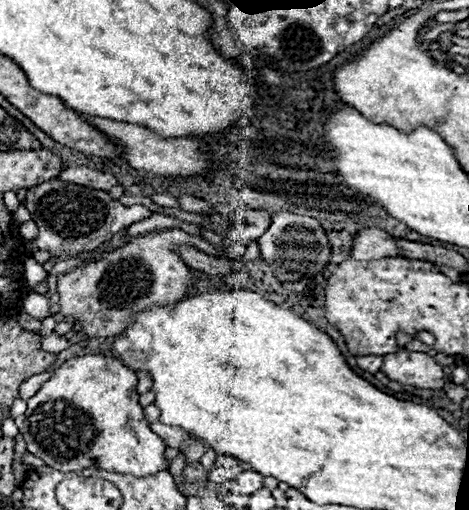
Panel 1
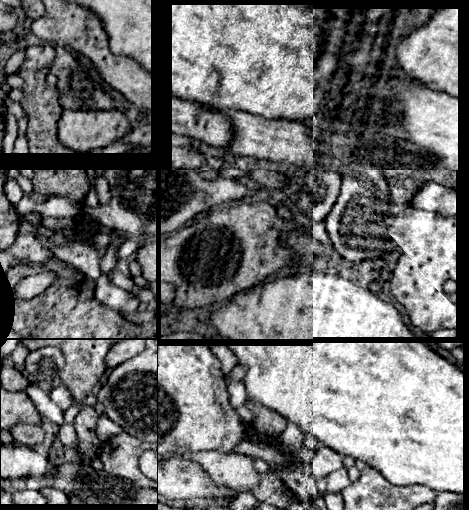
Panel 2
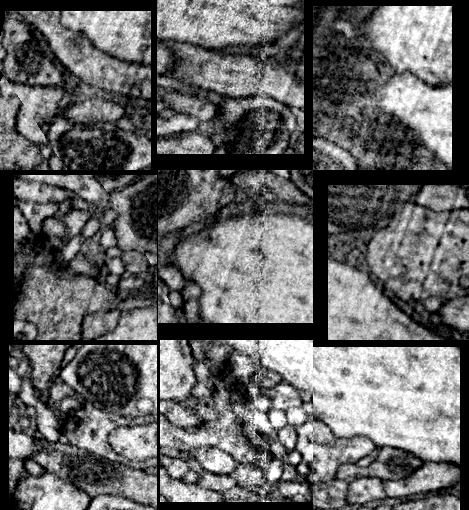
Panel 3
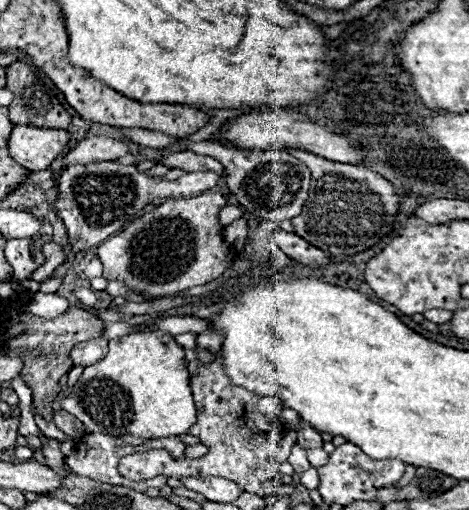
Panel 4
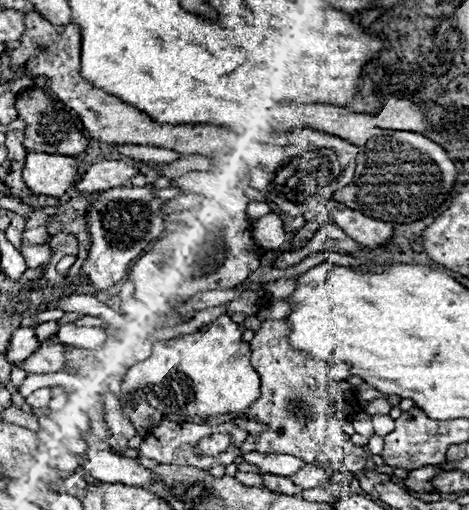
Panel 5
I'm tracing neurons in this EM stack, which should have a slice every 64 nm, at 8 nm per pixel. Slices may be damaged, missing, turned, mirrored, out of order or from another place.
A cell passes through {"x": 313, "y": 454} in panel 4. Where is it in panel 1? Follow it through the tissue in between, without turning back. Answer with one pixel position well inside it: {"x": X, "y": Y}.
{"x": 262, "y": 502}

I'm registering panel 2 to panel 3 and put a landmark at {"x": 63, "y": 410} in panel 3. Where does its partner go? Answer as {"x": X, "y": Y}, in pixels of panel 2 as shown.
{"x": 97, "y": 436}

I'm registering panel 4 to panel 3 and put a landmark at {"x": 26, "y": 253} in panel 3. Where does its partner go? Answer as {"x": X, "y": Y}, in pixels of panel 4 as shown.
{"x": 12, "y": 286}

